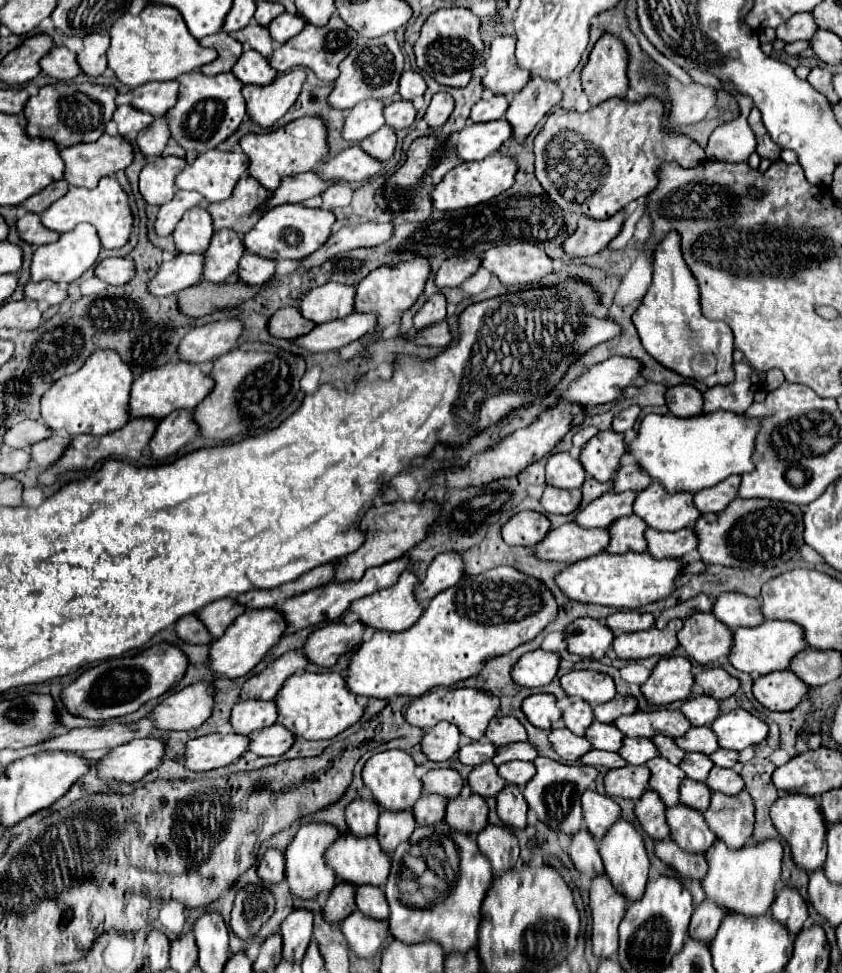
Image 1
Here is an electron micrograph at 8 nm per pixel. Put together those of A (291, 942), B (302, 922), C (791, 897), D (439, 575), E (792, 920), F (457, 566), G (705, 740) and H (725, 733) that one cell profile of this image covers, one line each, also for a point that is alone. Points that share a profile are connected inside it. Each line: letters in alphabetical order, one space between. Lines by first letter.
A B
C E
D F
G
H

